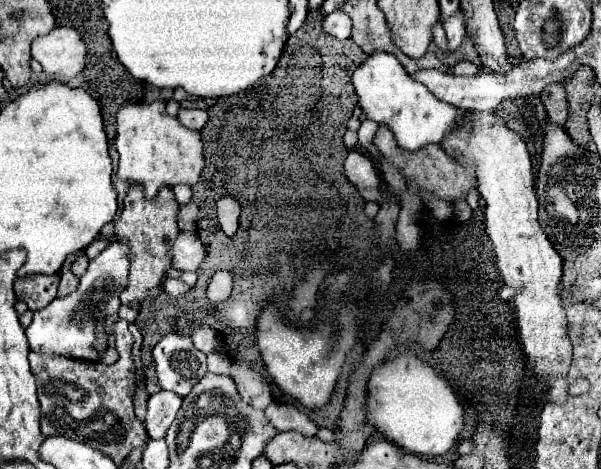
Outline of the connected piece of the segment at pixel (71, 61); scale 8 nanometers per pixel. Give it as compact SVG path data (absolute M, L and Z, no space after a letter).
M68 26L54 28L32 42L32 58L42 64L46 74L64 76L64 80L72 80L84 70L86 54L88 50L80 34Z

